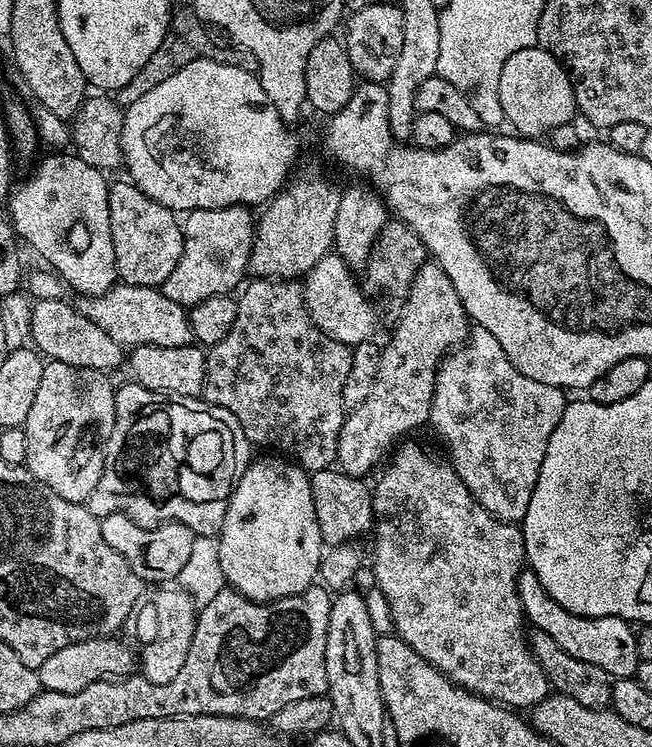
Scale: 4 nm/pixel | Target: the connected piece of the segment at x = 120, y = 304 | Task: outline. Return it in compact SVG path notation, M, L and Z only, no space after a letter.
M120 282L101 296L80 296L75 305L79 312L90 318L90 322L102 326L102 330L106 330L106 334L110 334L110 338L114 338L122 346L186 346L193 343L188 309L166 298L160 288Z

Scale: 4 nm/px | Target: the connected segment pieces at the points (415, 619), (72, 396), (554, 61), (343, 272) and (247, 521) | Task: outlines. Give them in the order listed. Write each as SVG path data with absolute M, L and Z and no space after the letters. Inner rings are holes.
M401 443L395 451L391 453L387 461L388 469L380 476L380 481L372 488L372 514L374 517L374 537L376 536L376 549L372 552L370 567L374 577L374 584L380 587L380 592L384 595L384 600L388 603L388 612L392 615L392 624L395 635L414 650L430 666L434 666L442 673L448 681L456 684L459 688L473 692L475 696L481 696L484 700L491 700L494 704L503 704L505 708L513 710L531 710L536 705L541 704L550 694L550 685L542 666L532 656L532 651L528 649L528 638L526 635L526 621L522 602L518 598L516 582L520 577L522 569L525 567L524 559L524 530L519 523L506 520L497 520L491 516L486 509L478 503L466 490L462 478L452 469L451 463L447 459L439 460L436 456L431 456L420 444Z
M48 360L42 370L42 382L38 382L38 395L34 398L34 403L30 406L30 414L24 423L23 430L26 434L26 458L24 459L24 464L30 470L30 474L34 474L34 478L38 478L38 482L50 486L50 490L54 490L54 494L58 494L58 498L66 498L66 502L74 502L75 504L85 503L90 498L90 494L94 494L94 490L98 486L98 478L102 478L102 470L104 469L104 445L108 435L112 433L114 418L116 417L116 388L114 384L108 381L108 376L109 373L107 371L99 368L70 366L66 362Z
M539 46L518 50L510 54L510 58L506 58L506 66L502 66L502 74L498 74L498 102L502 106L507 127L512 127L509 129L515 135L529 138L547 137L555 127L569 124L577 114L576 99L568 71L558 62L558 58L554 58L554 54Z
M335 254L318 258L307 276L303 277L304 305L310 318L330 338L349 346L355 346L373 339L376 332L376 308L368 301L366 293L356 281L357 273Z
M276 454L265 456L268 456L265 460L253 459L233 488L232 495L228 498L226 518L218 533L218 558L222 562L225 581L235 591L241 592L247 600L257 602L281 600L313 587L320 571L322 557L322 541L318 530L318 518L314 514L309 473L287 458L281 458Z

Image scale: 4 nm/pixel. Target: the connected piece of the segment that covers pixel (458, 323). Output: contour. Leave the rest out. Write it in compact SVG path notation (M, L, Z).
M426 262L417 270L403 300L404 313L388 345L385 343L381 347L378 378L374 378L370 395L366 402L351 409L344 417L336 464L348 476L367 477L367 472L389 455L392 440L399 441L404 438L399 436L429 423L440 361L449 349L468 339L470 321L467 310L462 306L462 298L458 298L458 290L454 290L454 282L450 282L434 262Z

